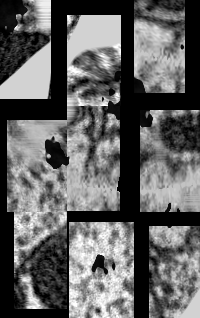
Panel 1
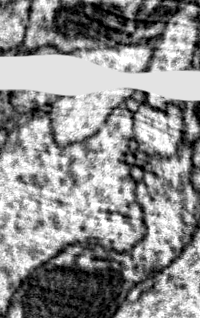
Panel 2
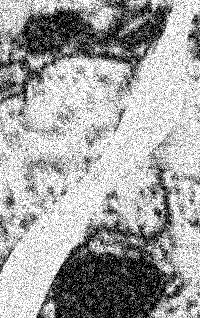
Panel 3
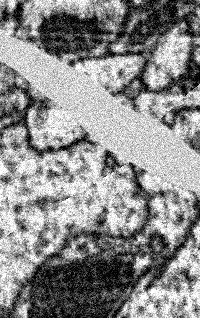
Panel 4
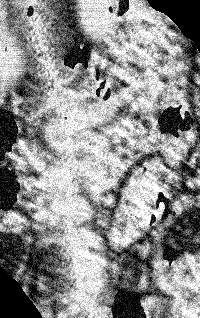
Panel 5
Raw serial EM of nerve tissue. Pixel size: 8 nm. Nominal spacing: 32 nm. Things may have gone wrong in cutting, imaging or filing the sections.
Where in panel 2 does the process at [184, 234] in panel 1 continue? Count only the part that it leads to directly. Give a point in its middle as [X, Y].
[161, 132]

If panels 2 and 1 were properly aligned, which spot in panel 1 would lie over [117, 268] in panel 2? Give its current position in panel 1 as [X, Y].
[44, 33]

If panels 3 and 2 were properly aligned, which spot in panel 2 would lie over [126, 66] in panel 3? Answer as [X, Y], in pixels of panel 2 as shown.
[143, 52]

